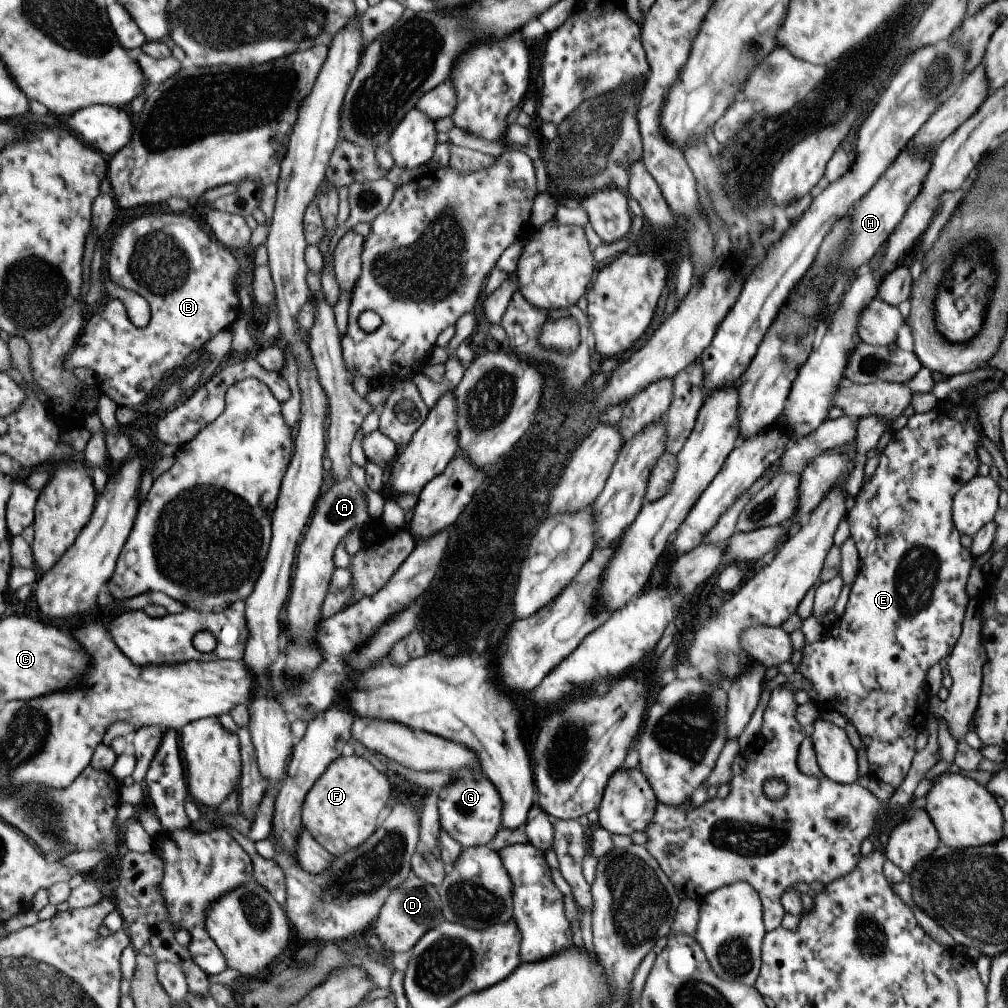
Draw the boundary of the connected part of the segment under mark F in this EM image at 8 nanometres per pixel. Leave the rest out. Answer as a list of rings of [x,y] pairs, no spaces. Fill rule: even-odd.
[[[347,752],[329,765],[307,794],[302,823],[319,844],[338,858],[373,836],[378,829],[379,812],[387,806],[391,796],[392,786],[387,774],[381,774],[369,760]]]

